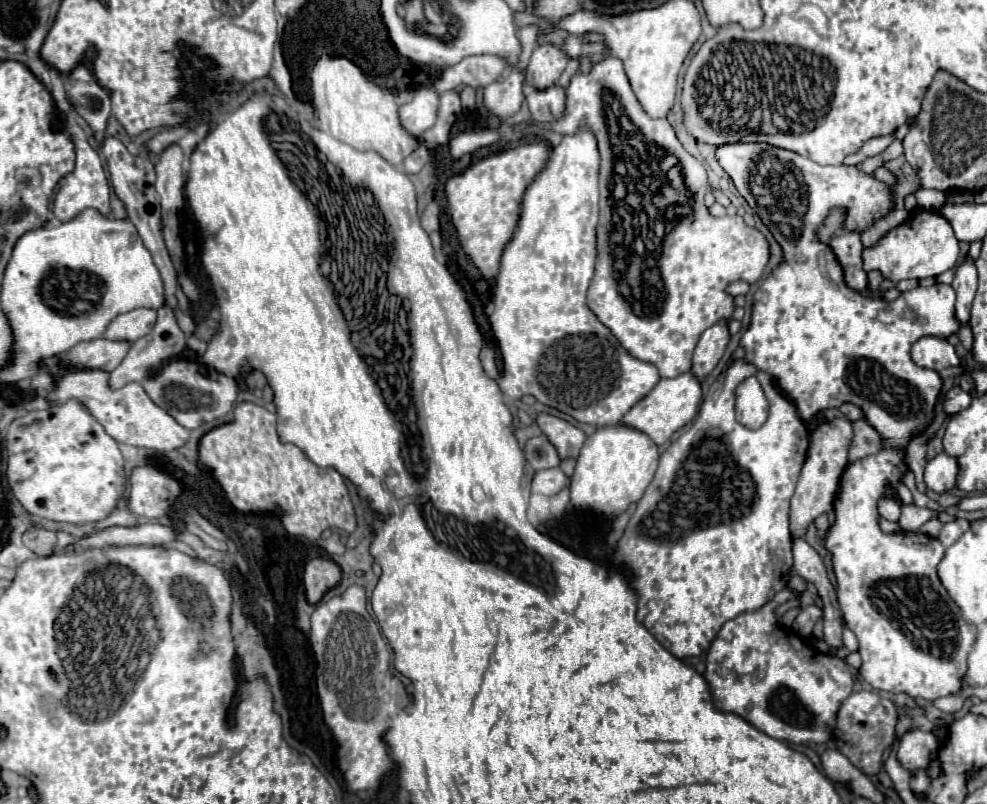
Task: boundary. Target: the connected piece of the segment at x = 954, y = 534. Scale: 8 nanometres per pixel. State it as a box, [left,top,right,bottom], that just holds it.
[938,519,970,547]

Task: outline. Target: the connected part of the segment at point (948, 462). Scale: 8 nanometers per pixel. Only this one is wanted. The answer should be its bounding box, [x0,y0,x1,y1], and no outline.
[924,453,958,493]

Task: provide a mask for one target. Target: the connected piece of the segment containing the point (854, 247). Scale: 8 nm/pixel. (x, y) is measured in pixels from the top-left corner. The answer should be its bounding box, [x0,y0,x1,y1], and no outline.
[828,233,868,291]

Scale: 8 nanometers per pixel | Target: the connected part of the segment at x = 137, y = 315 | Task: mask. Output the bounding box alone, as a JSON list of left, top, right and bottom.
[104,309,156,343]

